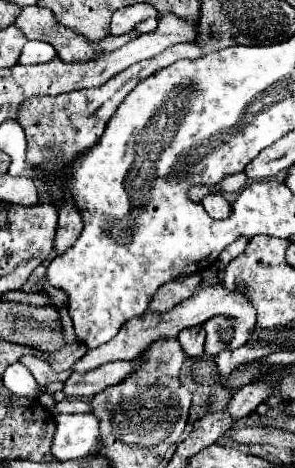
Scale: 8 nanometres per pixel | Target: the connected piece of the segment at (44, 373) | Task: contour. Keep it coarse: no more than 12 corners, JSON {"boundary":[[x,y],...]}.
{"boundary":[[32,355],[20,362],[43,387],[65,382],[71,369],[56,373],[47,362]]}

